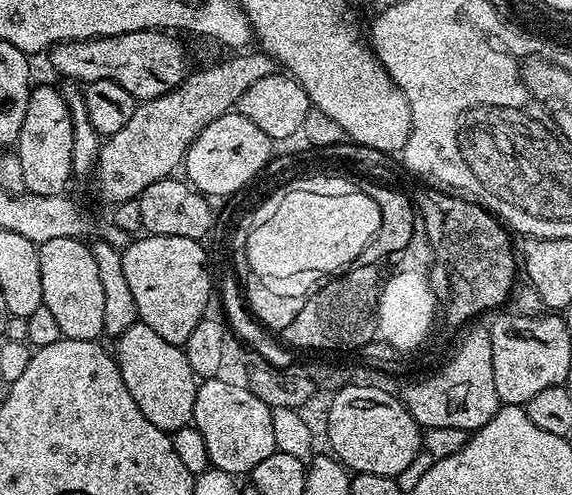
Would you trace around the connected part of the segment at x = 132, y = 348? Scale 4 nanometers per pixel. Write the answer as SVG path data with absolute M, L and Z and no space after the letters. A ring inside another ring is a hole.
M140 323L127 327L127 331L116 338L115 345L117 366L121 368L123 383L127 383L131 399L135 399L139 411L147 415L147 420L170 435L190 424L195 411L199 378L191 371L184 348L167 343L167 339L151 331L151 327Z

